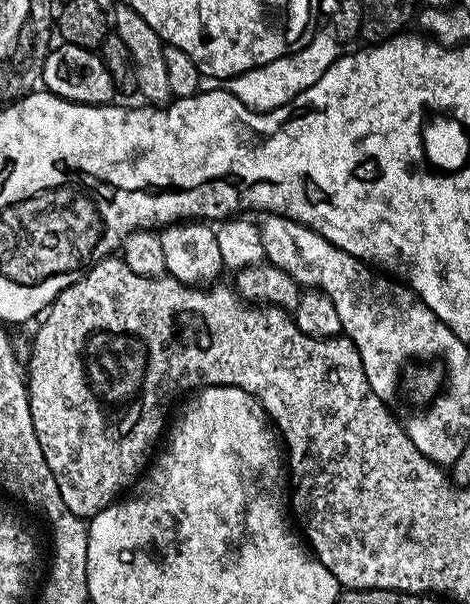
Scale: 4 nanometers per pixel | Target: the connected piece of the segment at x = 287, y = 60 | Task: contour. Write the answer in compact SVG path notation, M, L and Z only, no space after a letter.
M321 32L310 43L299 45L293 52L280 56L263 66L253 66L235 78L229 79L228 89L240 104L247 106L249 110L264 111L272 108L280 108L288 104L304 88L312 88L328 68L332 68L334 61L340 57L340 43L333 34Z

